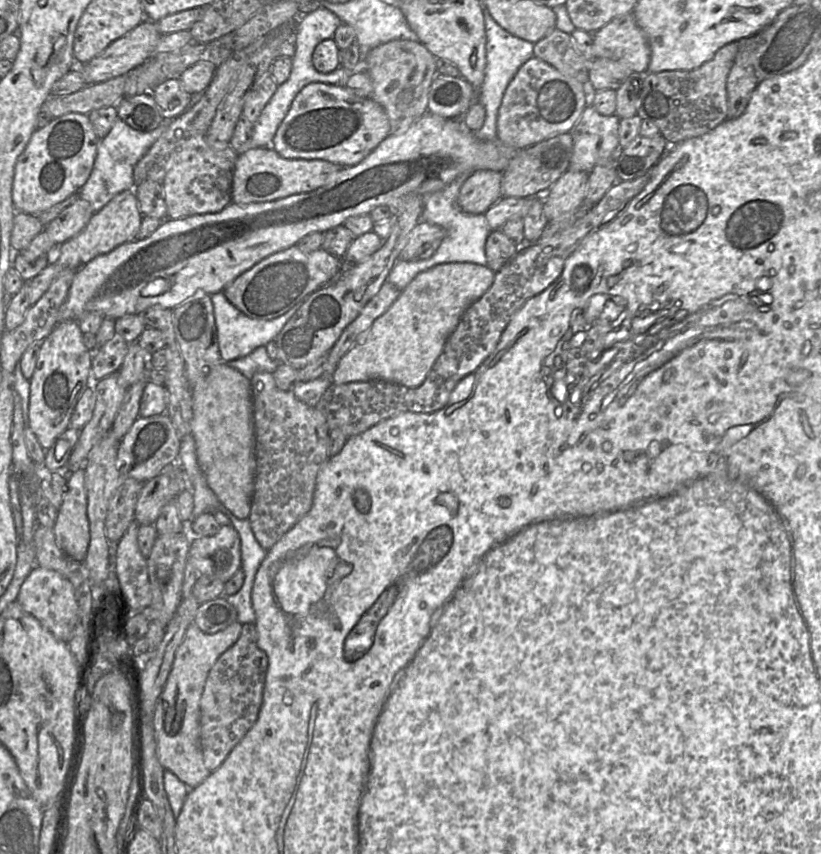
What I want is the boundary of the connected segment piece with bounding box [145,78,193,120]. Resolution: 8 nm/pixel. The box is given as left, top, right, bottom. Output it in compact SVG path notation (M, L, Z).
M178 78L168 79L145 93L151 93L164 120L174 119L192 104L193 95L183 88Z

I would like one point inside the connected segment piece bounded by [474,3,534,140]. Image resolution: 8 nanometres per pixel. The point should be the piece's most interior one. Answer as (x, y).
(505, 54)

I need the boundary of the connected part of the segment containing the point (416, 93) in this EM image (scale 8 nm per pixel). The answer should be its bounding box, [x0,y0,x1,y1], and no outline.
[355,39,438,135]

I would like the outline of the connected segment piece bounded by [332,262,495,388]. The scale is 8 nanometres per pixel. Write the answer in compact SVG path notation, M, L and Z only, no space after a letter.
M471 262L445 263L419 273L401 292L388 310L371 327L360 334L355 344L340 359L332 374L335 385L369 380L382 380L409 388L420 386L446 341L457 327L465 310L478 300L492 285L495 272L488 266Z

